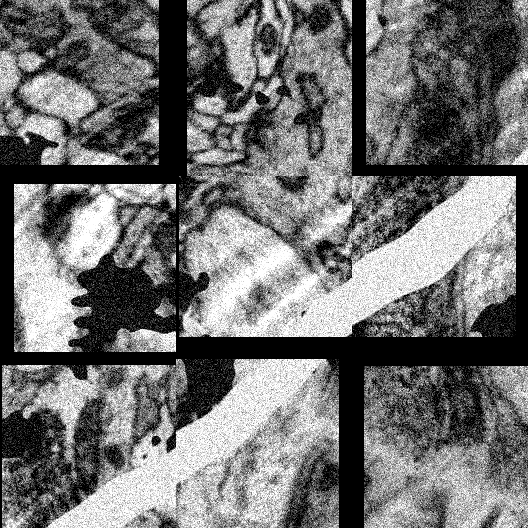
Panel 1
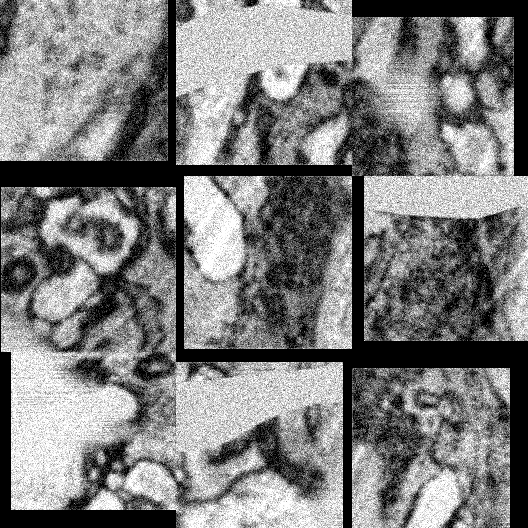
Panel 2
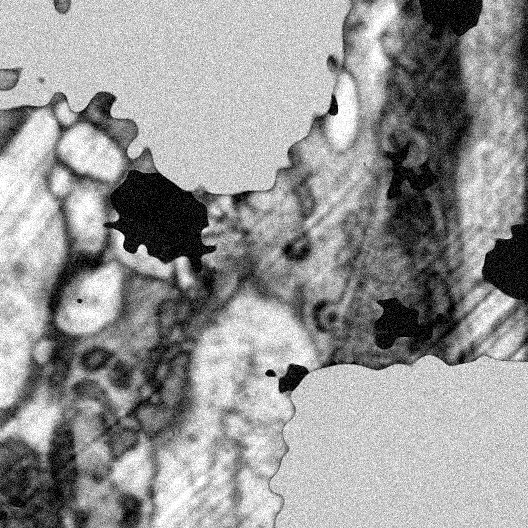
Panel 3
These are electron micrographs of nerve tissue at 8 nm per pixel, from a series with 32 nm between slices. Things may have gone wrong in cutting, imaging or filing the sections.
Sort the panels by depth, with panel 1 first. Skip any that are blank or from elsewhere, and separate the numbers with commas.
1, 3, 2

